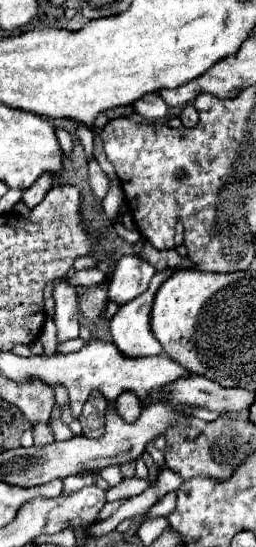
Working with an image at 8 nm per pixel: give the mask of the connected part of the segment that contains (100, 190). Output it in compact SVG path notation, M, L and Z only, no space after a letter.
M95 156L89 158L89 184L91 184L91 190L93 190L95 198L101 202L105 198L107 190L109 190L109 178L103 174Z

